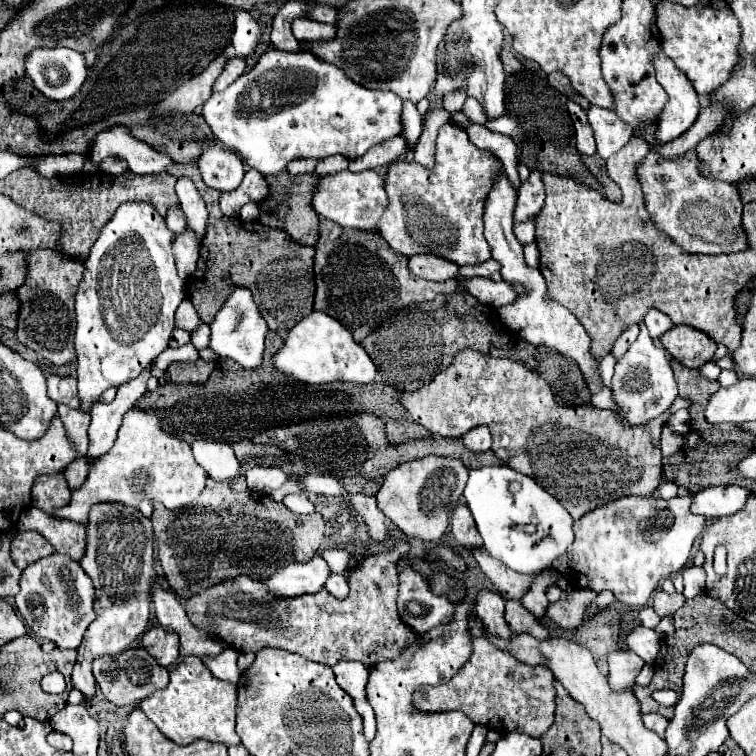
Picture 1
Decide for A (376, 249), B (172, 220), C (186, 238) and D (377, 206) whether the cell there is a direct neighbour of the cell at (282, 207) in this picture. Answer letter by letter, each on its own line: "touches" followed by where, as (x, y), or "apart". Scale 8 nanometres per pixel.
A: touches (318, 232)
B: apart
C: apart
D: touches (311, 199)

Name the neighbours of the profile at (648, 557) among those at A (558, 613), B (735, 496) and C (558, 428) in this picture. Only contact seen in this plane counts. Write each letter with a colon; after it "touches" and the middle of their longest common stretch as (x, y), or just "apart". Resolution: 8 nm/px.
A: touches (586, 588)
B: touches (695, 513)
C: touches (611, 501)

